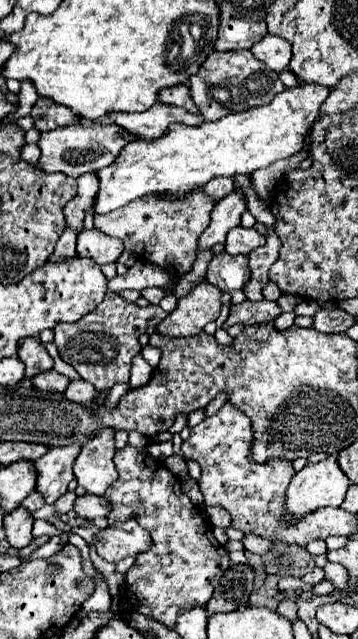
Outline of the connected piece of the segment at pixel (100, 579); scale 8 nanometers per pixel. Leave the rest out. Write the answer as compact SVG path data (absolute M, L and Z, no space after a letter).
M91 557L83 559L83 567L85 567L85 573L95 579L95 585L97 585L93 595L81 607L81 613L87 617L91 611L107 611L111 605L111 593L109 593L109 583L107 583L105 575L95 569Z

